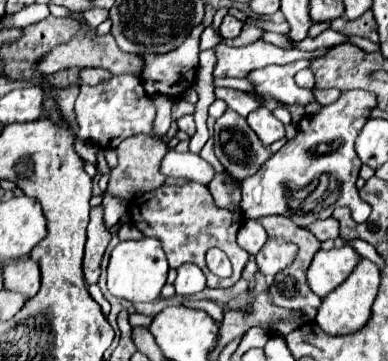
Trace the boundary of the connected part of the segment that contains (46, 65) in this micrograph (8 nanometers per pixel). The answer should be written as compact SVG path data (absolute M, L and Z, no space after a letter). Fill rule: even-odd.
M80 28L80 34L76 38L72 38L68 44L64 46L58 46L54 48L50 54L44 56L44 60L40 62L40 70L46 72L46 74L52 74L56 70L62 70L62 68L70 68L70 66L100 66L100 68L106 68L110 70L112 74L134 74L134 76L142 76L142 70L144 70L144 58L138 56L138 54L128 54L128 52L122 52L118 48L118 44L114 42L112 34L106 34L106 36L98 36L98 38L90 38L86 34L84 28Z

